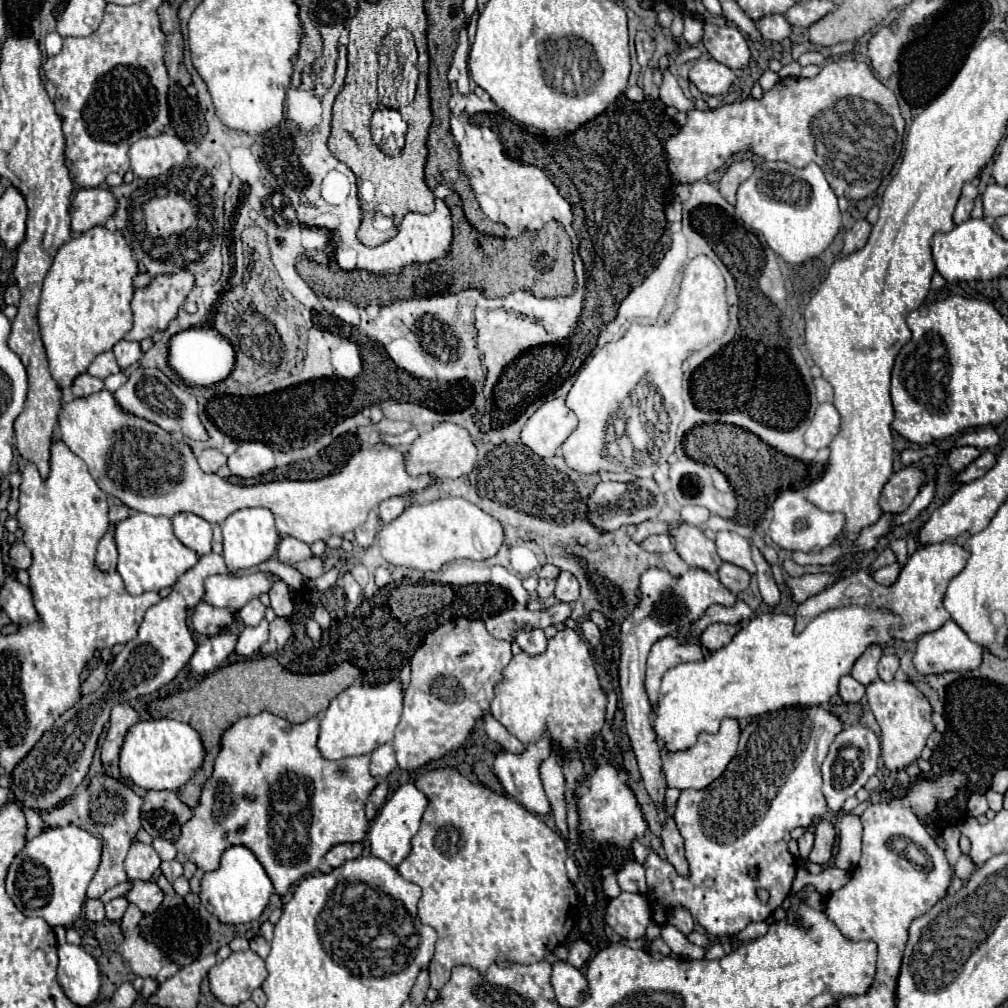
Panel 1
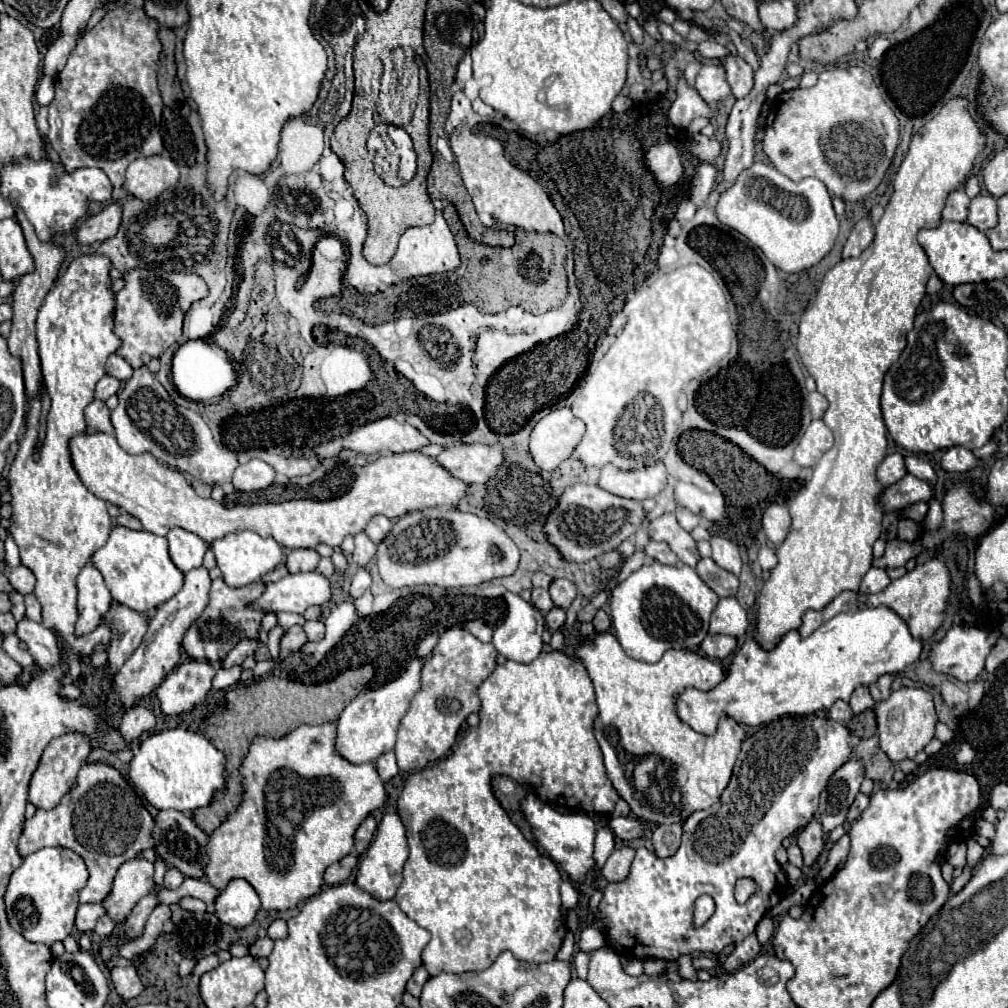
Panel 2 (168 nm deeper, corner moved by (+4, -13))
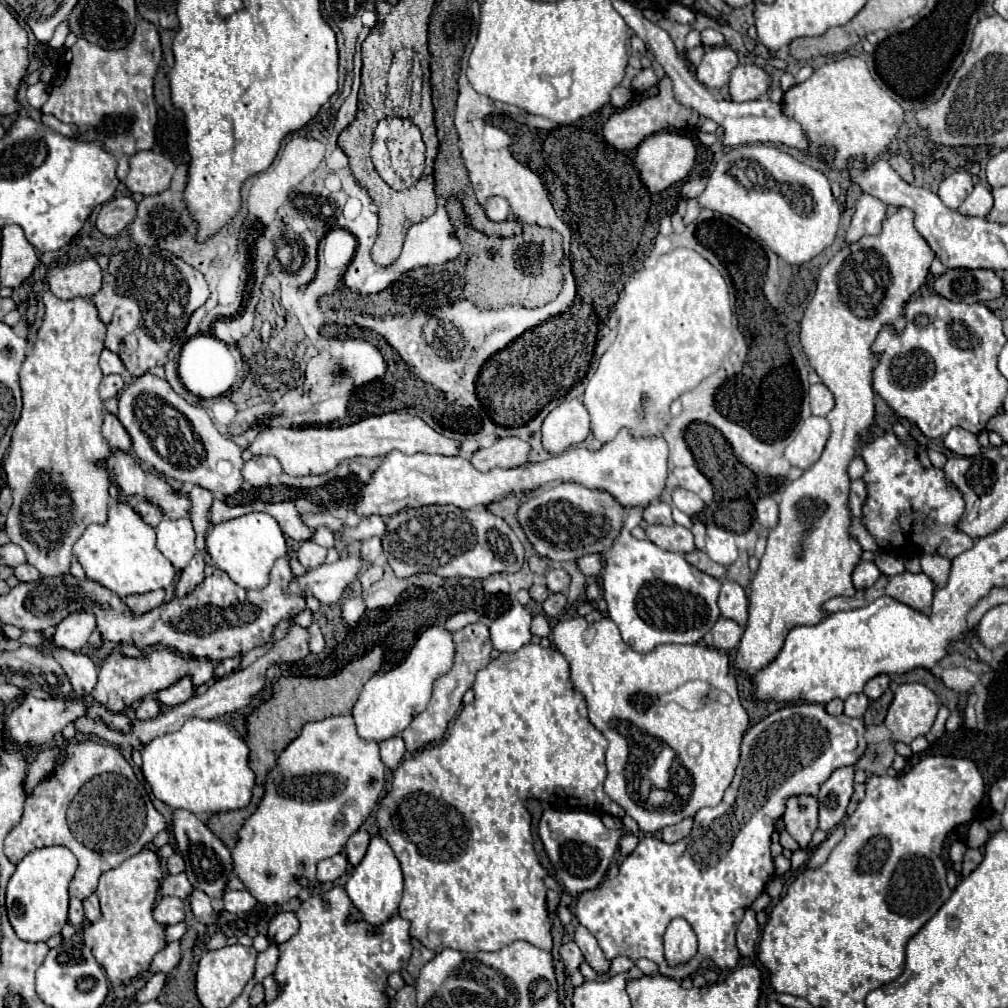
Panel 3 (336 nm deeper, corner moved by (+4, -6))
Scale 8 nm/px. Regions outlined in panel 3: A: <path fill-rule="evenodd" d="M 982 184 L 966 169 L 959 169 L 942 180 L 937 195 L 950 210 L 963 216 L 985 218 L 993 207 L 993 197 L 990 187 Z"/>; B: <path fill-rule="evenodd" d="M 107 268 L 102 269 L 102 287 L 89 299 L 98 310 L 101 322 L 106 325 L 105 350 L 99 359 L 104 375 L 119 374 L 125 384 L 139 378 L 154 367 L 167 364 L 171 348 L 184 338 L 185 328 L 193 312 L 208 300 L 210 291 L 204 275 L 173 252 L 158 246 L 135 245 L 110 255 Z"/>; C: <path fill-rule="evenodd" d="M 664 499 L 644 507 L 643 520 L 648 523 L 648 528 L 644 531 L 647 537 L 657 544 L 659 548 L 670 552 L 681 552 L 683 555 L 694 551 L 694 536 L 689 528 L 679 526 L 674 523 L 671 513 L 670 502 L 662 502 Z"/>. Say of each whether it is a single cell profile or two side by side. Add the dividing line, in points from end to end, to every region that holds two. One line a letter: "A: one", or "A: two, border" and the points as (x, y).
A: two, border (976, 181), (971, 191), (957, 207), (958, 210)
B: two, border (105, 349), (110, 349), (119, 358), (131, 378)
C: two, border (675, 523), (669, 525), (653, 523), (648, 525)

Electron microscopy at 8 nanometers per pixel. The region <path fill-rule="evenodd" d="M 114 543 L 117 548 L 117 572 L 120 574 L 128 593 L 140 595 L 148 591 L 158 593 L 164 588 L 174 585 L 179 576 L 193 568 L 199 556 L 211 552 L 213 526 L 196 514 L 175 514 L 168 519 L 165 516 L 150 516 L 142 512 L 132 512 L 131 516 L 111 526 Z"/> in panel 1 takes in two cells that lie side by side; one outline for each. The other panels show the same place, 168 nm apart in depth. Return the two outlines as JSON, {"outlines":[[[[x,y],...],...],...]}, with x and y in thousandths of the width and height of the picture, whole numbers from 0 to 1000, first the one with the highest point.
{"outlines":[[[[131,508],[130,512],[116,518],[110,525],[117,549],[116,567],[129,589],[139,590],[147,586],[157,588],[163,583],[169,583],[178,571],[196,558],[196,550],[175,534],[171,517],[164,512]]],[[[180,509],[170,514],[175,534],[188,546],[201,552],[209,548],[211,522],[194,510]]]]}

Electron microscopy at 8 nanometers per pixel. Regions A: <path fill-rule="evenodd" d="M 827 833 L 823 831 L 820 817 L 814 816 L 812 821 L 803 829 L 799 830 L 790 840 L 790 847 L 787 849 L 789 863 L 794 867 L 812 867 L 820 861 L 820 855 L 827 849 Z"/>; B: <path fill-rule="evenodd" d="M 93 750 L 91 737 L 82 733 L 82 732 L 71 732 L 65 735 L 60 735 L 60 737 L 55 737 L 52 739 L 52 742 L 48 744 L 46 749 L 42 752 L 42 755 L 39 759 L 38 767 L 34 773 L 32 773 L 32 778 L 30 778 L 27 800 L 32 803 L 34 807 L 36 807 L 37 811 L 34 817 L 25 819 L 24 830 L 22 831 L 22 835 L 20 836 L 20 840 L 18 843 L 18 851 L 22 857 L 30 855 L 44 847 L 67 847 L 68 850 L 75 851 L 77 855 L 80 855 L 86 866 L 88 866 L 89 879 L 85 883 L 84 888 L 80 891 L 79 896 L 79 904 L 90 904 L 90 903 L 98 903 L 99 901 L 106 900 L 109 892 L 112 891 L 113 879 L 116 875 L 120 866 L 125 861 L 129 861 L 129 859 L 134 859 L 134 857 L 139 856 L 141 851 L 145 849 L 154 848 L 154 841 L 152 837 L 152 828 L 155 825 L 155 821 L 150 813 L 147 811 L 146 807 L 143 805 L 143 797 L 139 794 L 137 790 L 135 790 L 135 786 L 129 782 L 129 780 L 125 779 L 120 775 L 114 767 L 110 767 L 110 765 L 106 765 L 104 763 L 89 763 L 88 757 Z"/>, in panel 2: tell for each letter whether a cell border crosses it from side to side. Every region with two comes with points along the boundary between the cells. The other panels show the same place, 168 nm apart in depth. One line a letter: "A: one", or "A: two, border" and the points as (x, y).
A: two, border (796, 835), (800, 850), (803, 864)
B: two, border (87, 762), (79, 769), (75, 785), (58, 804), (49, 809), (37, 809)

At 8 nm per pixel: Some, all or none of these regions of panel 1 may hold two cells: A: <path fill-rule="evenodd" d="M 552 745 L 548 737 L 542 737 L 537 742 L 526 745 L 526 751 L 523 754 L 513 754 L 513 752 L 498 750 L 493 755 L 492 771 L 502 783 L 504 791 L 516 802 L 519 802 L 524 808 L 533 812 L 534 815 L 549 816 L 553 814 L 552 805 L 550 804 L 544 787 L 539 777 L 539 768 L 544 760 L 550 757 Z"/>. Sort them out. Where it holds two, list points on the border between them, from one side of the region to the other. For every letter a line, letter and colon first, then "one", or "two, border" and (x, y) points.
A: one

